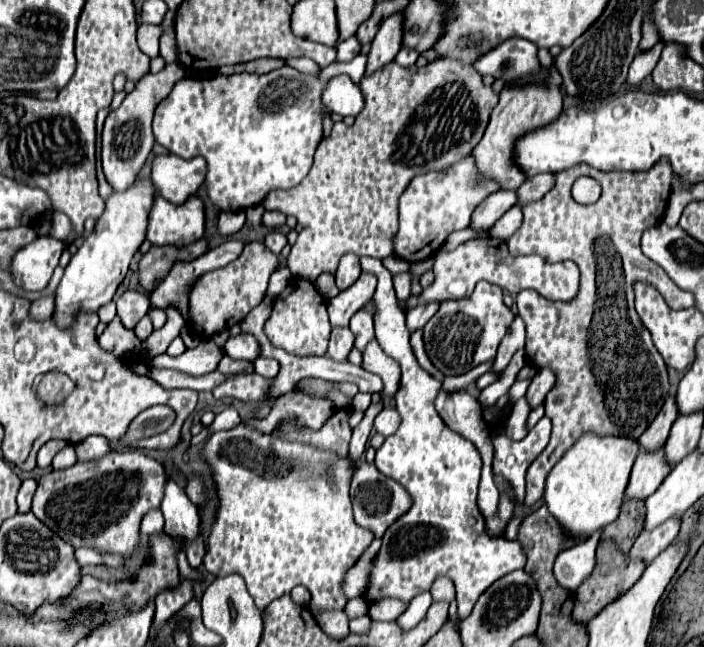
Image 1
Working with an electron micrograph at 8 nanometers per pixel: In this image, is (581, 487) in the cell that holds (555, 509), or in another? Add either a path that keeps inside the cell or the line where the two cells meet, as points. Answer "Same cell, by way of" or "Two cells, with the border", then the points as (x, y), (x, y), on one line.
Same cell, by way of (569, 497)

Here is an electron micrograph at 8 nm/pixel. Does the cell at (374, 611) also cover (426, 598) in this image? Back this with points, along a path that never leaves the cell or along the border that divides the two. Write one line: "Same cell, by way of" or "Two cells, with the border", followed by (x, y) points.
Two cells, with the border (396, 622), (397, 620), (404, 617), (405, 612), (408, 610), (409, 603)

